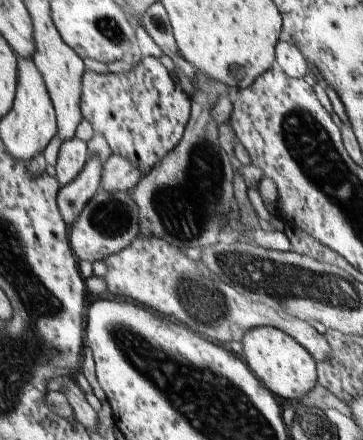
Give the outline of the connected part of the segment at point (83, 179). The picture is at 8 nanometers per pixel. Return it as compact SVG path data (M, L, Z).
M99 155L88 158L79 176L70 184L65 184L62 192L59 193L59 211L68 226L72 226L78 220L84 207L100 191L103 162L104 159Z

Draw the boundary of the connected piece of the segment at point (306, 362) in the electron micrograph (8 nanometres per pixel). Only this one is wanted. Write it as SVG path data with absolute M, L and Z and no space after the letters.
M258 326L248 330L242 337L244 360L251 371L260 378L260 382L268 387L276 396L284 398L288 404L298 401L308 394L317 382L317 366L314 358L306 349L296 342L295 338L283 330L273 326Z

